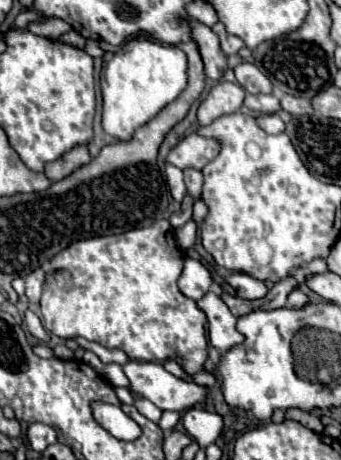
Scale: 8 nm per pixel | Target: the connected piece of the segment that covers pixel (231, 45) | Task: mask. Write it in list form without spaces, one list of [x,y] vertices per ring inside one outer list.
[[[222,22],[214,24],[212,30],[218,34],[218,38],[220,38],[220,46],[222,46],[222,52],[224,52],[226,56],[236,54],[236,52],[244,46],[244,42],[242,42],[238,36],[232,36],[232,34],[228,34],[228,32],[224,30],[224,24],[222,24]]]

